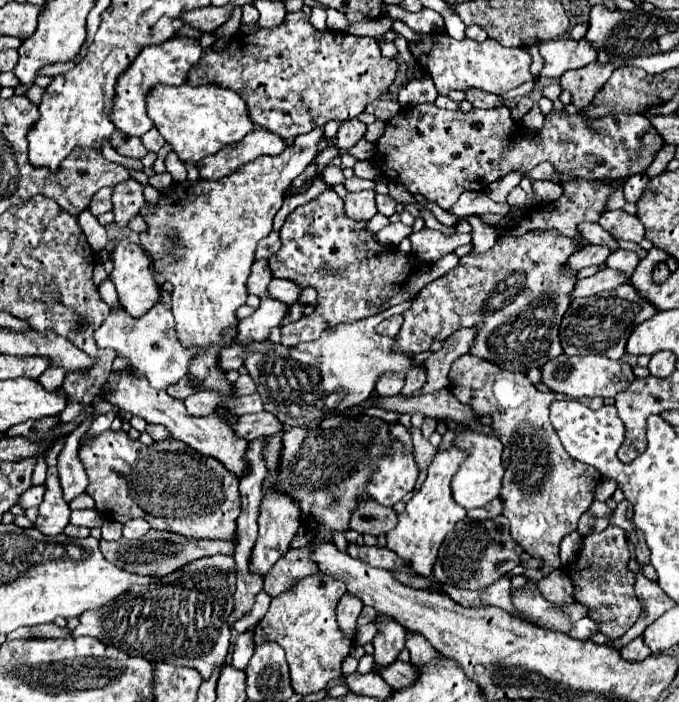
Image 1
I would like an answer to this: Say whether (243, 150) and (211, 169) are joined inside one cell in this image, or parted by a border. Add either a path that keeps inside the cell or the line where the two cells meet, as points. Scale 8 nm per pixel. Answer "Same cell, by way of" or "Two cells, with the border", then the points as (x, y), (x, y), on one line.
Same cell, by way of (218, 161)

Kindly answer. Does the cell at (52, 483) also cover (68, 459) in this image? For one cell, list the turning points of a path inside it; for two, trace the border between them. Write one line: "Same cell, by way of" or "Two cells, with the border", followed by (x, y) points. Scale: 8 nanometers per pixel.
Two cells, with the border (65, 438), (64, 446), (62, 447), (62, 450), (60, 451), (60, 454), (57, 458), (57, 472), (58, 479), (63, 491), (63, 498), (68, 502)

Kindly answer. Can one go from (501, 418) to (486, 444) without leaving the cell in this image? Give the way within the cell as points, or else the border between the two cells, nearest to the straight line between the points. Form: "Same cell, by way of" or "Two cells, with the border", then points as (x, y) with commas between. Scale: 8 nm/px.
Two cells, with the border (496, 436), (498, 436), (498, 439), (502, 442), (503, 445), (502, 465), (504, 466), (504, 476), (502, 479), (502, 488), (499, 494), (499, 498)

